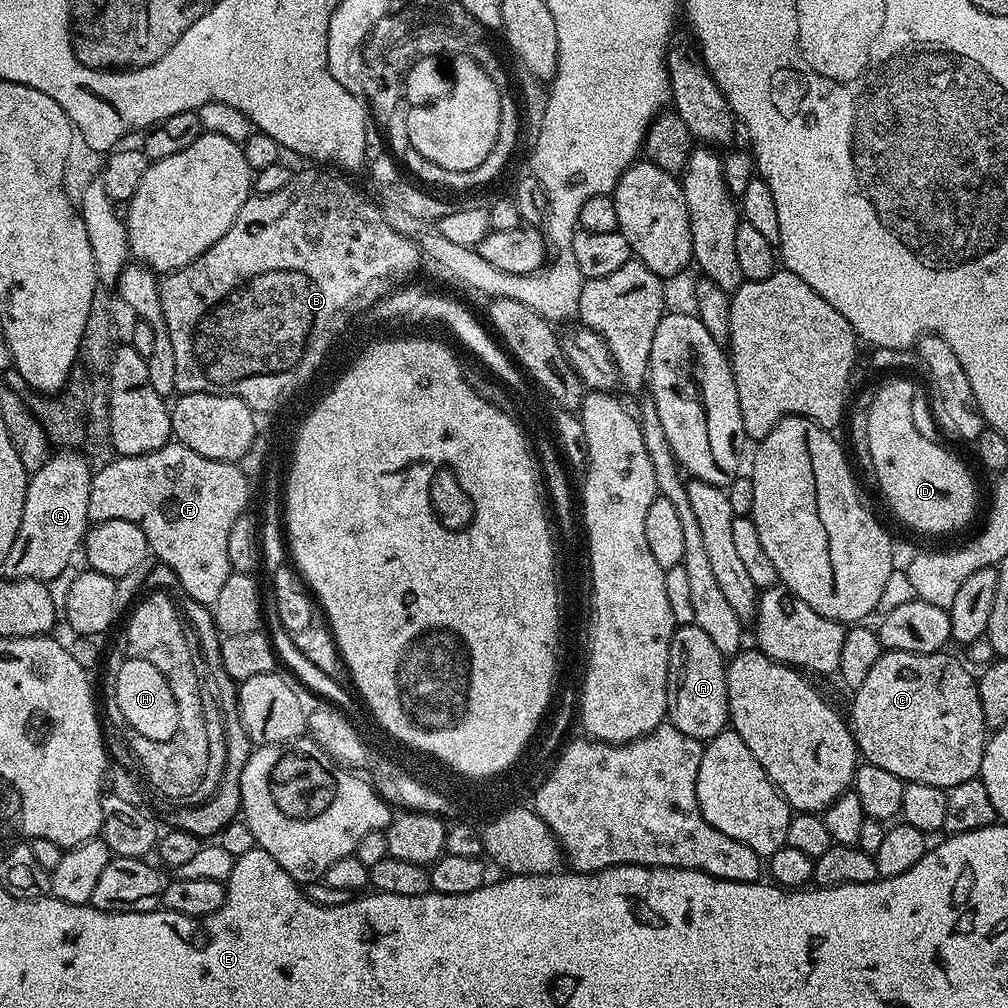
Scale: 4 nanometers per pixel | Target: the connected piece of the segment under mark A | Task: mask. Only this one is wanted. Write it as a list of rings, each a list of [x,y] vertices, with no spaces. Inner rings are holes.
[[[681,624],[670,642],[667,723],[682,734],[707,742],[729,727],[726,657],[697,624]]]

